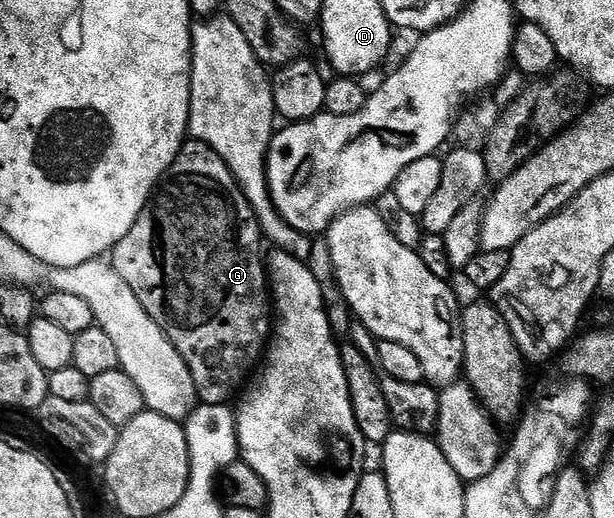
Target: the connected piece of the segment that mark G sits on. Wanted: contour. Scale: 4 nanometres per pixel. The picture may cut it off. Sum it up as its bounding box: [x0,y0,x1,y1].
[111,139,274,404]

